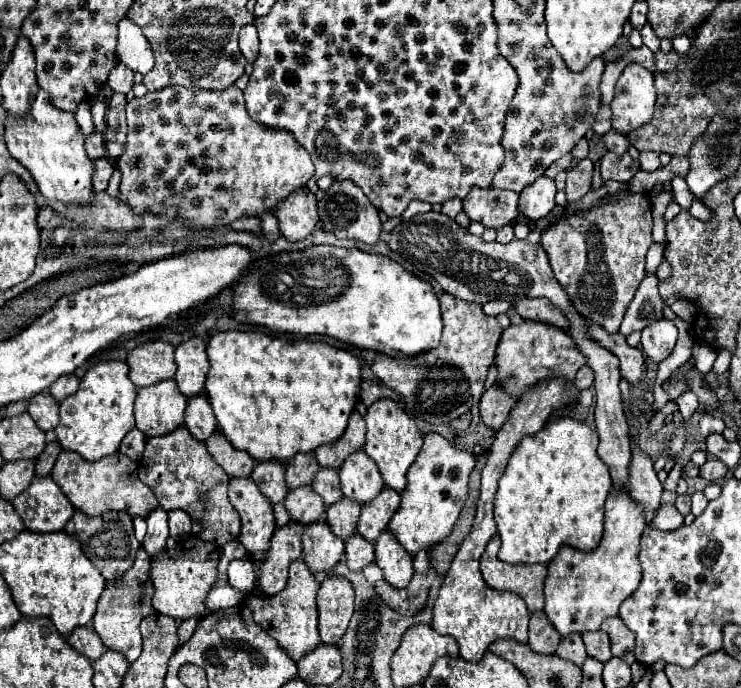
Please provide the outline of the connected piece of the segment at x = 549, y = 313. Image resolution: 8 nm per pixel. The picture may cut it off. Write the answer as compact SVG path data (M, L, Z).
M524 298L518 300L512 308L526 320L540 320L558 328L568 326L568 320L562 316L562 312L556 306L552 306L552 302L546 298Z

